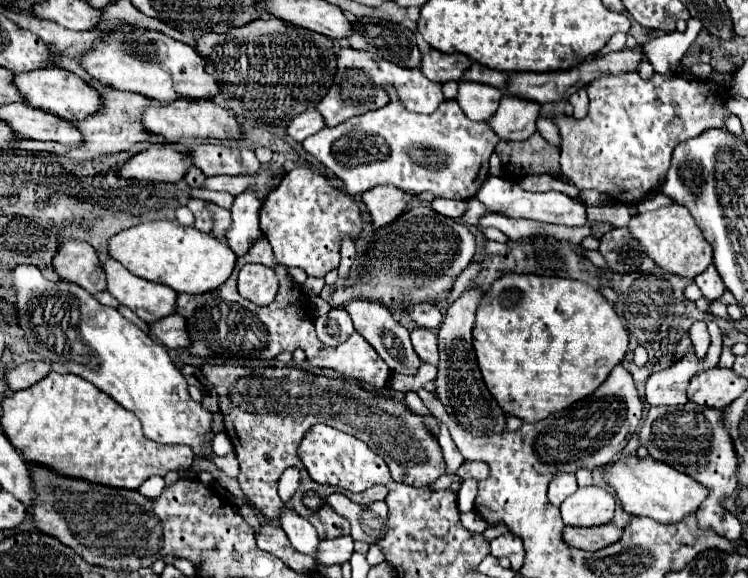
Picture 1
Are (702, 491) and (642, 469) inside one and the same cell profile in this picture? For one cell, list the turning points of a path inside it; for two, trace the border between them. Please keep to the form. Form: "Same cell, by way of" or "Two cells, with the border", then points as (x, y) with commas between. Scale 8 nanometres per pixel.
Same cell, by way of (669, 492)

